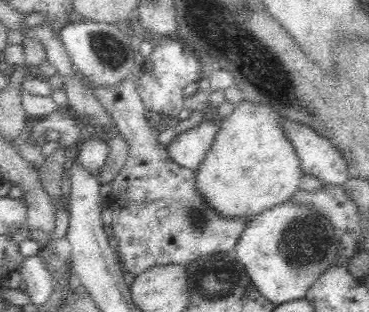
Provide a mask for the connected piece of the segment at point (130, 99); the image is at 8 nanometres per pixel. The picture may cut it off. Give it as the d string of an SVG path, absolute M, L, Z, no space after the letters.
M127 78L117 88L111 88L111 90L98 88L96 84L92 84L87 79L84 79L84 82L91 87L101 106L113 118L114 133L127 142L127 162L110 182L111 198L115 198L115 201L110 205L112 222L109 226L114 232L114 241L118 242L117 250L119 250L123 270L137 276L155 265L187 264L201 257L234 251L243 230L249 226L249 222L255 218L256 214L225 215L205 199L205 195L197 189L198 170L180 166L169 155L168 145L163 146L159 142L159 130L147 121L147 108L145 108L141 95L137 92L136 82L133 81L133 78Z

